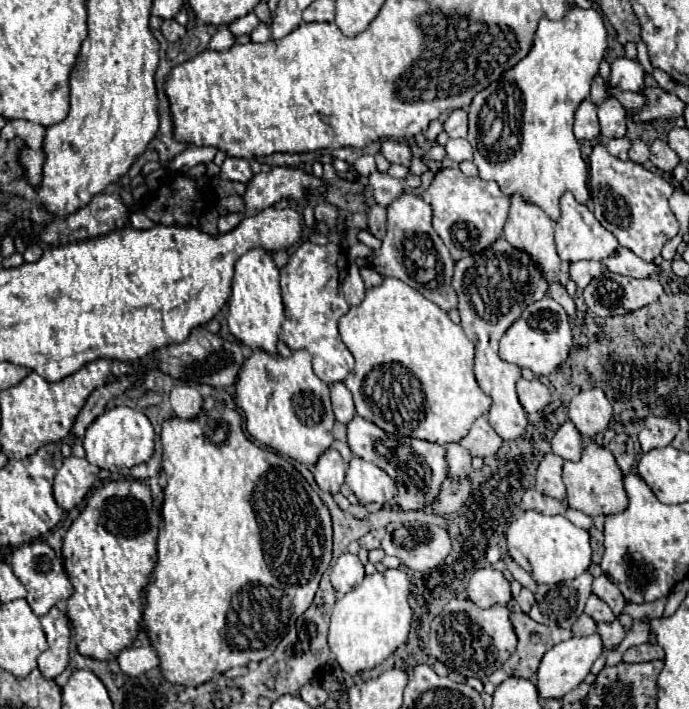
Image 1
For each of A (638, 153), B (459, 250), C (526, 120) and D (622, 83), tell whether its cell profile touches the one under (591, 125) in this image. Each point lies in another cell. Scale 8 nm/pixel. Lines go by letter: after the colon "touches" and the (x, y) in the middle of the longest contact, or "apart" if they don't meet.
A: apart
B: apart
C: touches (573, 121)
D: apart

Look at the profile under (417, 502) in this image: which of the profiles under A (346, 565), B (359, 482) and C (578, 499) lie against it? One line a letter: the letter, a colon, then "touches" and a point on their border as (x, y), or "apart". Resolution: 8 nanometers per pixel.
A: apart
B: touches (382, 470)
C: apart

